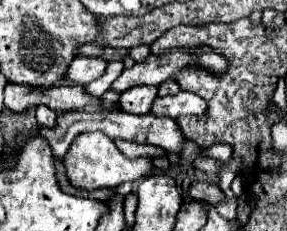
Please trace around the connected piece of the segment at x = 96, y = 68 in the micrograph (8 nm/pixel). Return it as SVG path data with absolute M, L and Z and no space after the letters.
M75 57L69 75L65 75L65 81L75 81L81 85L87 85L95 79L99 79L107 69L107 59L105 57Z

